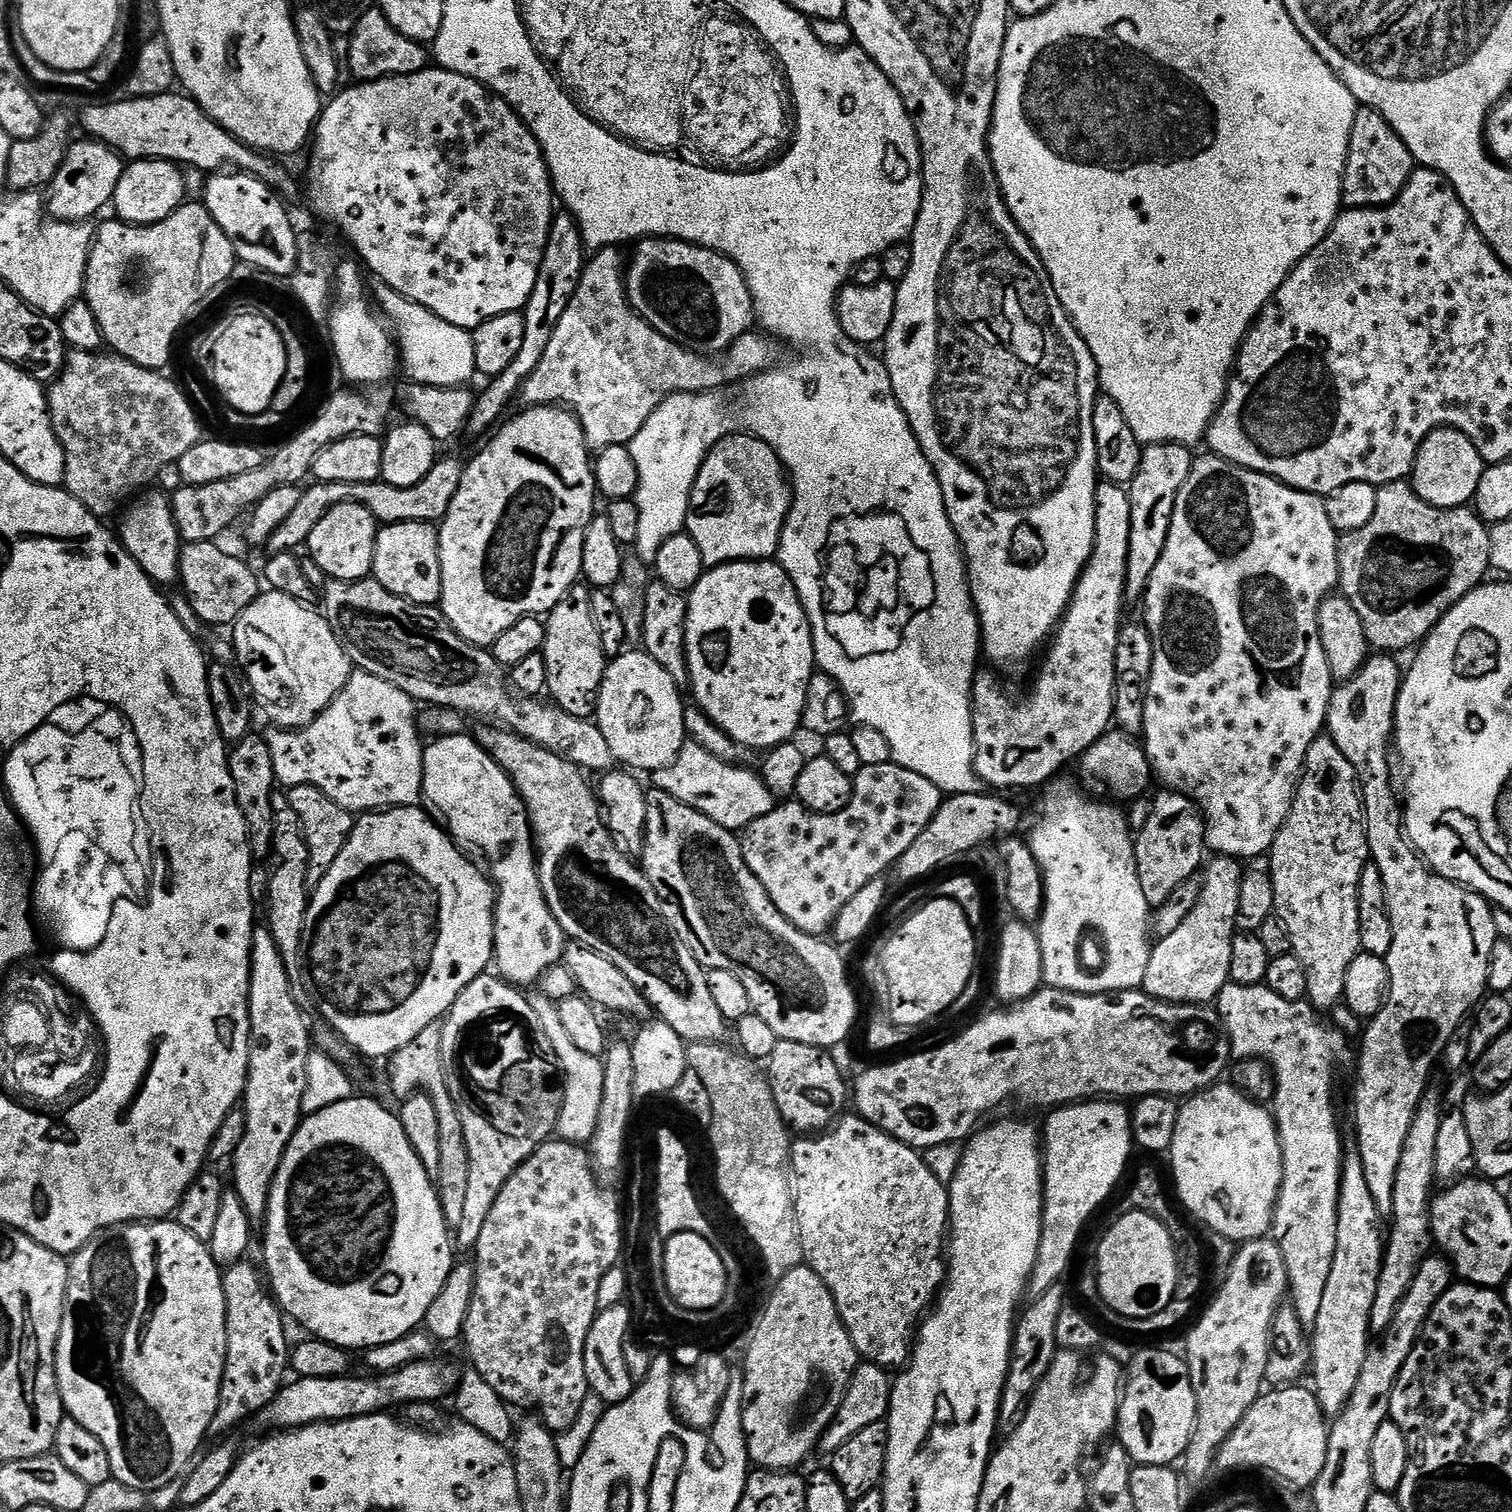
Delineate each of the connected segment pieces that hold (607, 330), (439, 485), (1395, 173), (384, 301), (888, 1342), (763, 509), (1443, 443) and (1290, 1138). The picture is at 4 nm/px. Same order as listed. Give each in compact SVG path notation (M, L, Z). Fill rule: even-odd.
M616 246L601 248L585 263L578 290L574 290L574 298L570 298L570 306L566 306L566 314L562 314L554 330L554 338L550 338L550 346L546 346L546 354L542 354L542 362L538 362L538 370L534 370L534 374L530 374L530 378L520 387L518 397L519 403L529 408L550 404L575 412L588 447L592 450L619 444L631 445L638 430L646 426L646 418L650 418L660 403L674 392L724 390L720 388L736 384L739 380L747 382L777 363L776 348L772 345L775 343L764 334L745 334L731 344L727 352L705 354L692 352L654 330L654 326L650 326L632 309L632 303L628 300L626 260L620 257L620 252L621 249Z
M456 456L437 459L435 466L414 486L390 486L384 479L374 482L354 482L339 484L338 482L312 482L300 493L298 506L286 517L286 522L274 530L274 534L266 545L269 553L296 552L308 543L314 526L326 518L328 511L334 506L344 504L349 500L355 504L366 506L370 514L381 524L397 524L398 522L426 522L436 524L444 519L450 510L450 502L454 502L454 494L458 494L458 486L462 482L462 474L466 467L465 461ZM312 484L312 485L311 485ZM309 487L309 488L308 488ZM308 488L308 489L307 489Z
M1357 107L1340 191L1343 207L1383 208L1385 204L1393 204L1398 194L1402 194L1413 171L1414 161L1410 150L1390 122L1386 122L1386 118L1372 108Z
M380 286L377 289L375 303L378 308L380 303L379 311L394 333L402 372L409 376L407 379L411 383L430 386L464 386L469 383L468 379L471 376L477 375L474 342L469 329L459 328L438 318L430 310L410 302L392 288Z
M859 1114L848 1115L841 1115L831 1128L819 1134L808 1134L803 1138L792 1140L790 1172L794 1177L796 1217L798 1218L800 1241L802 1242L805 1261L819 1274L822 1282L826 1282L826 1286L832 1292L840 1320L846 1326L857 1353L869 1364L876 1364L885 1370L893 1370L892 1368L900 1370L907 1365L914 1347L914 1333L917 1331L922 1317L933 1307L948 1274L946 1259L946 1245L950 1240L948 1190L944 1183L938 1178L934 1178L934 1174L930 1174L923 1155L917 1149L908 1144L903 1144L901 1140L896 1140L881 1128L875 1128L869 1120L865 1120Z
M751 434L723 436L708 451L704 465L692 487L688 516L684 520L686 535L694 538L708 568L737 560L767 560L780 551L780 535L792 508L792 481L787 468L769 444Z
M1435 428L1416 452L1410 483L1423 500L1430 502L1430 506L1462 508L1475 497L1485 467L1484 459L1466 434L1456 428Z
M1229 984L1217 994L1214 1007L1220 1013L1224 1024L1228 1027L1228 1039L1232 1042L1232 1060L1265 1060L1272 1065L1276 1072L1276 1099L1274 1101L1274 1115L1276 1117L1276 1129L1280 1135L1282 1146L1282 1186L1276 1199L1276 1213L1272 1215L1272 1231L1277 1244L1282 1250L1282 1258L1286 1262L1288 1271L1288 1291L1290 1293L1290 1307L1298 1314L1298 1318L1305 1326L1315 1324L1318 1318L1318 1310L1322 1306L1322 1290L1326 1290L1326 1282L1330 1278L1330 1266L1334 1266L1334 1250L1338 1238L1338 1190L1340 1189L1340 1171L1342 1170L1342 1158L1344 1157L1345 1137L1340 1136L1340 1120L1336 1117L1336 1092L1332 1087L1336 1084L1336 1040L1333 1029L1327 1023L1323 1024L1321 1013L1317 1012L1311 1004L1304 1000L1287 1000L1274 994L1268 985L1262 984Z

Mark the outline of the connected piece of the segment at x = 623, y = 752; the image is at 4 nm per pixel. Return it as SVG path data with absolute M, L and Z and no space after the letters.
M626 650L613 657L605 667L595 715L613 757L635 771L658 772L671 765L688 738L681 696L670 674L647 652Z

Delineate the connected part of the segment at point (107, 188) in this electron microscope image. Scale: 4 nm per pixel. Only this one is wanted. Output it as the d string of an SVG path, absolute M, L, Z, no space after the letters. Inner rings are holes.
M77 139L69 147L58 174L51 182L52 212L50 208L50 216L53 220L91 221L93 219L91 216L98 215L104 207L107 209L111 205L114 190L118 190L118 178L122 178L126 167L120 153L100 143L99 140L83 139Z

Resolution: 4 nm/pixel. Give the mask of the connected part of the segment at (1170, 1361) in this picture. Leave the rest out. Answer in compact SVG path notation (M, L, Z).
M1144 1348L1126 1368L1126 1383L1120 1397L1120 1419L1118 1421L1118 1442L1128 1451L1137 1465L1175 1465L1181 1459L1196 1428L1196 1399L1187 1363L1164 1348Z

